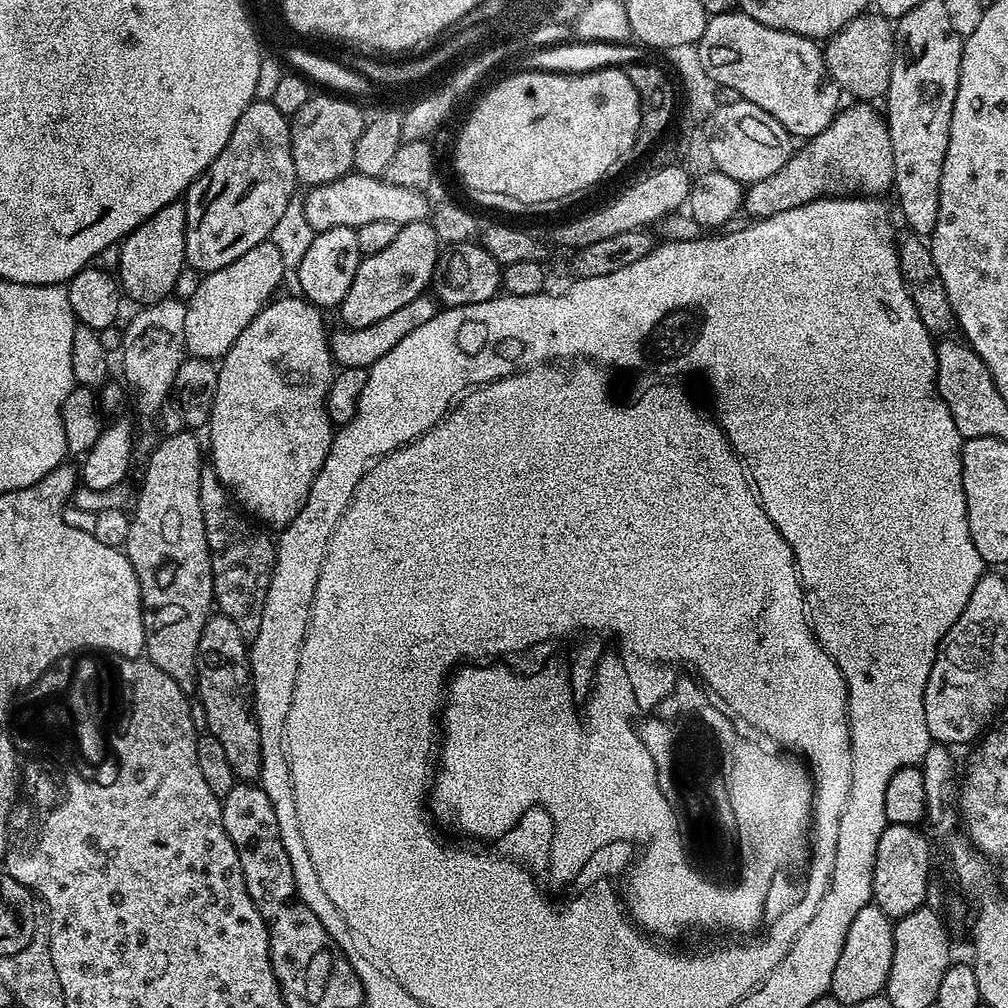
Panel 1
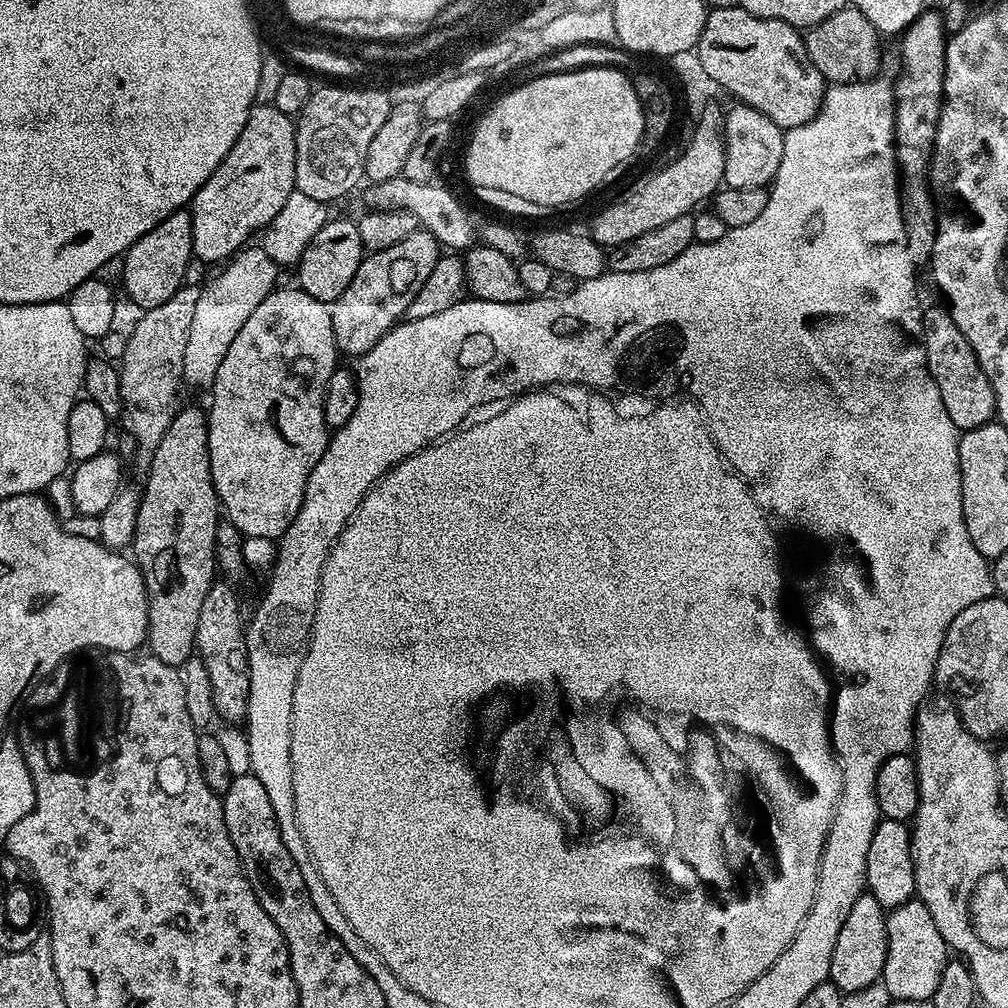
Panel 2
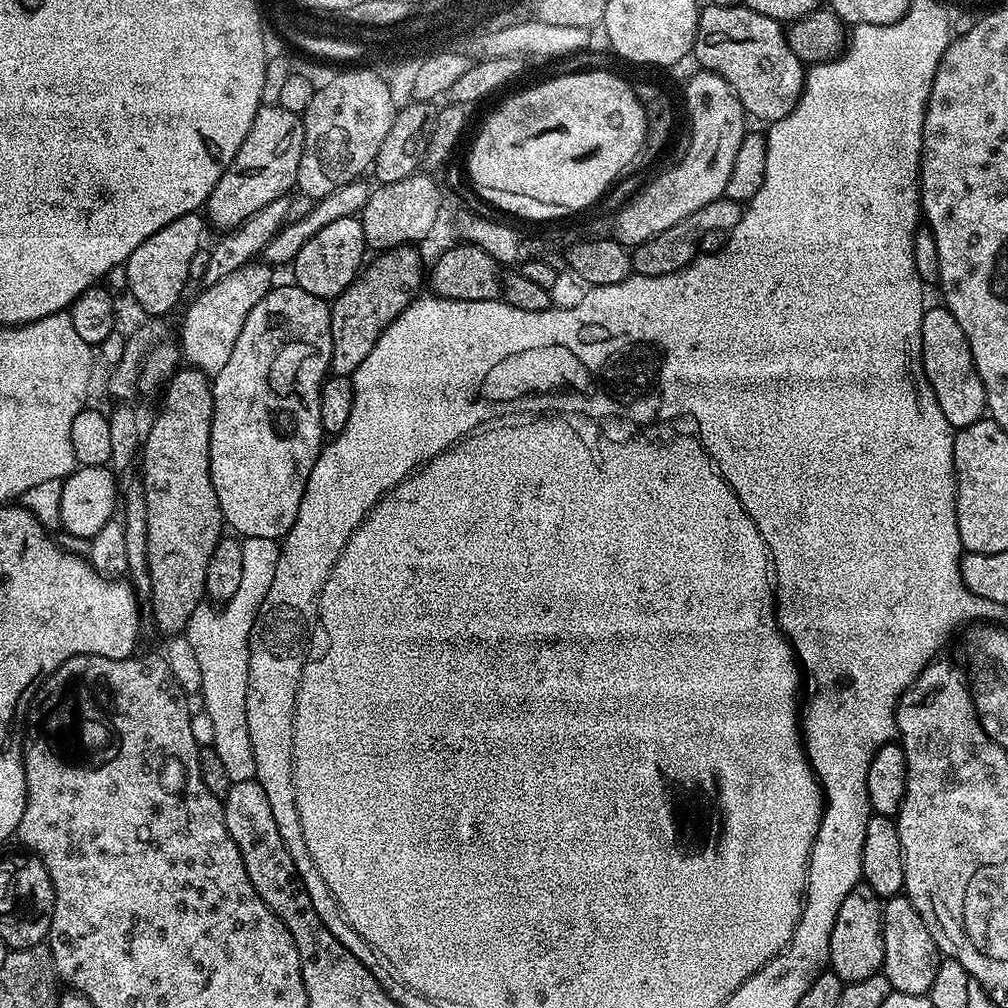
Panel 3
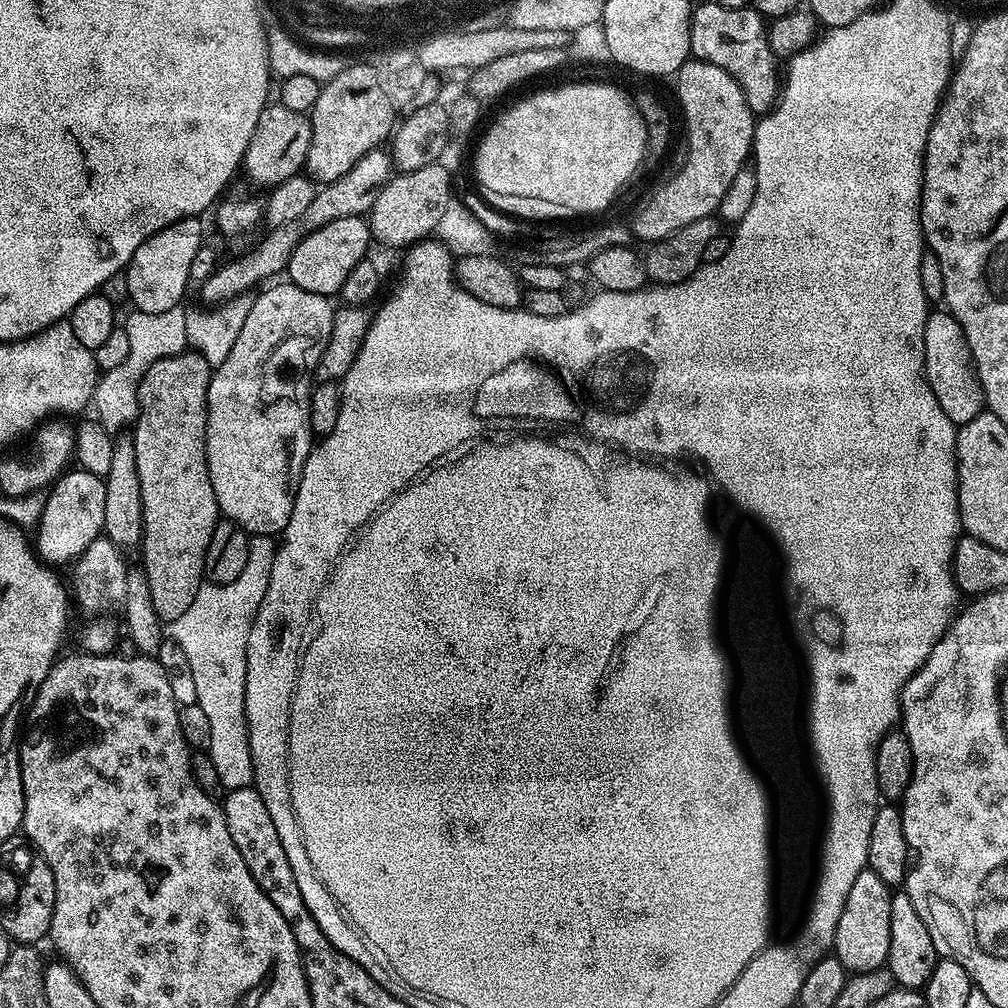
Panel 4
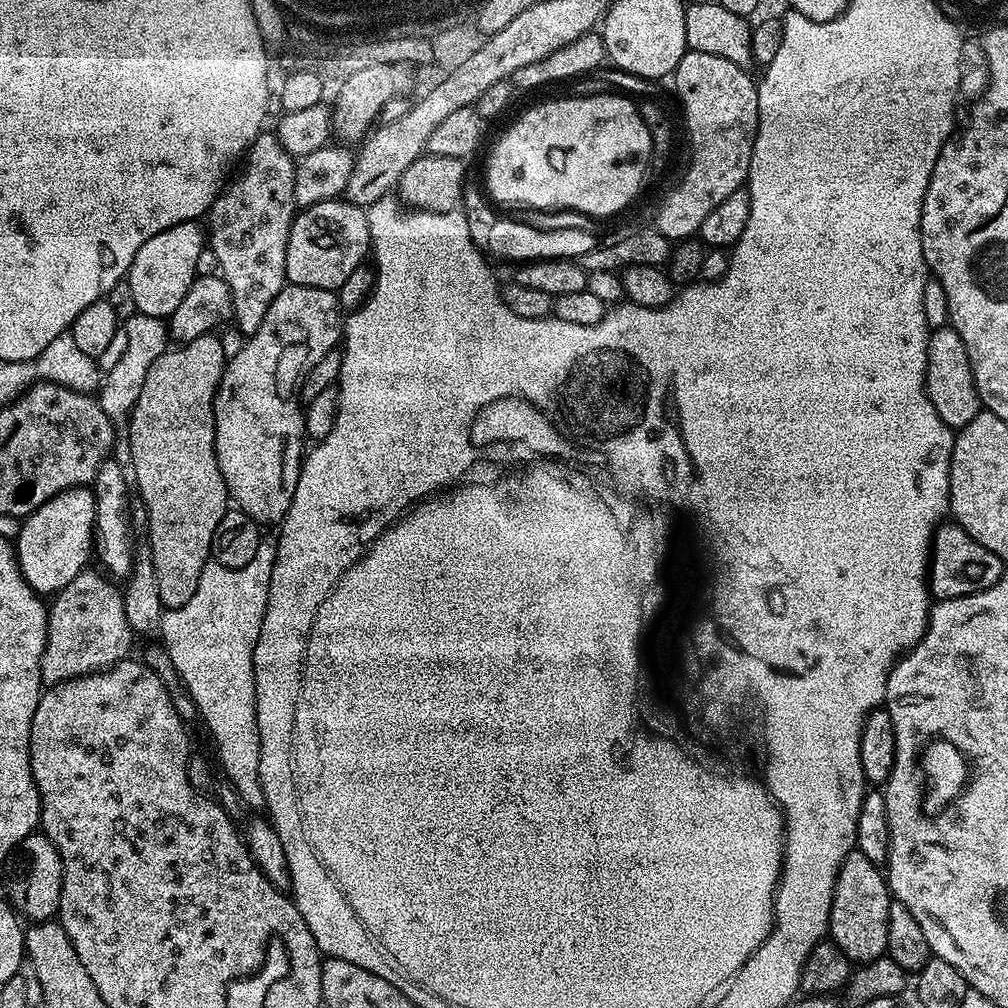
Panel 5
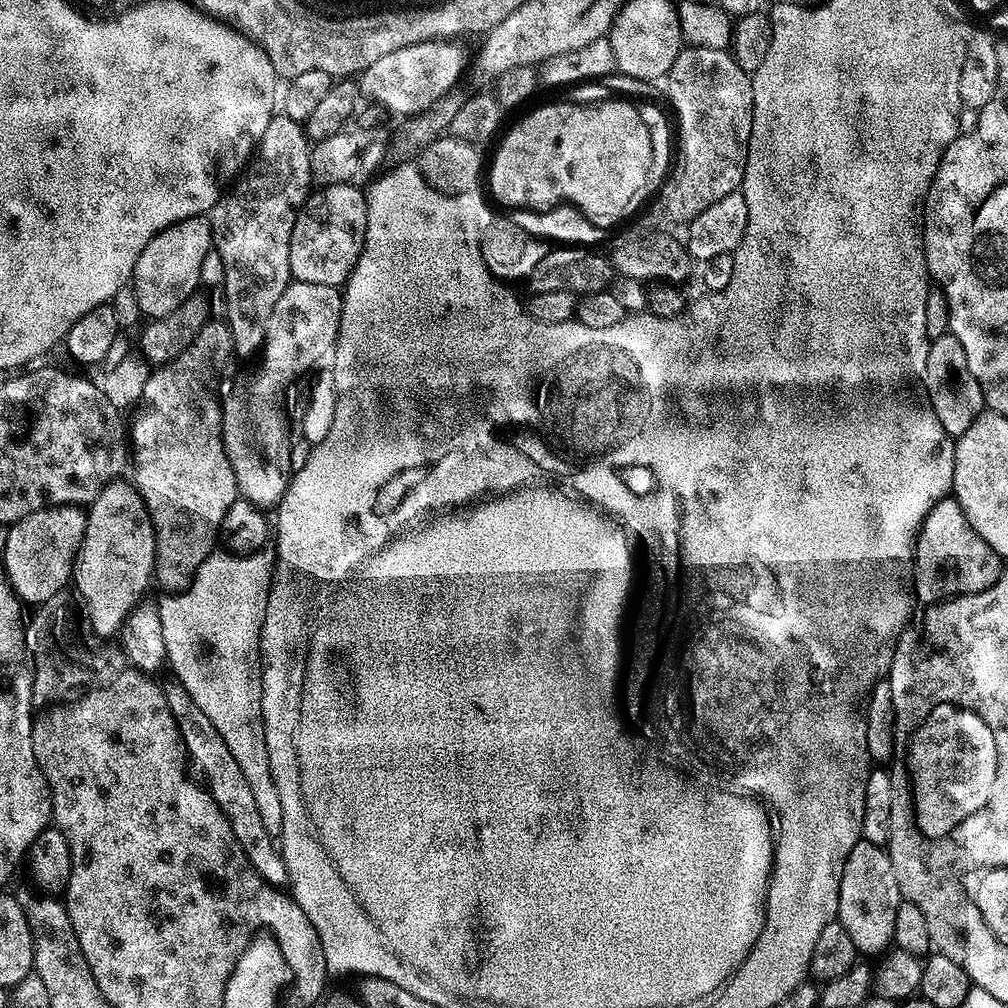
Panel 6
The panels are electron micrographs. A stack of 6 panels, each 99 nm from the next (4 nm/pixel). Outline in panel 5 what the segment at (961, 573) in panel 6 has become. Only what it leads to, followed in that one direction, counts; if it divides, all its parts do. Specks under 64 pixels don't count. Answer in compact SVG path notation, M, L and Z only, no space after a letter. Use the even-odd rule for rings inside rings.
M944 522L937 527L932 534L932 546L928 558L928 591L936 600L953 600L959 596L969 596L975 592L986 590L1000 581L1000 575L1006 571L1005 561L1000 560L986 546L974 542L972 536L966 534L966 530L961 528L956 522Z

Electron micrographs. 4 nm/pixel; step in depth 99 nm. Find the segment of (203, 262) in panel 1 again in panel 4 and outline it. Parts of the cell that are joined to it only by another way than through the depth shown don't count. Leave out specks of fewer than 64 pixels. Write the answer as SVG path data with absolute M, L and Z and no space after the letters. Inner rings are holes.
M280 103L268 104L258 118L258 126L254 126L254 138L250 138L243 167L261 176L268 186L278 185L307 165L311 141L312 121L305 113L286 110Z

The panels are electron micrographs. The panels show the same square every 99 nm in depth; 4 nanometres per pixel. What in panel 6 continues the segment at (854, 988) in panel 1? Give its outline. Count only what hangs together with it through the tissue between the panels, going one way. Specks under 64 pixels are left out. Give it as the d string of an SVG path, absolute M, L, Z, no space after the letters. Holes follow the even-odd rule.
M860 838L848 851L848 857L838 869L836 916L846 934L850 934L850 942L854 942L857 953L864 955L865 952L866 955L875 957L892 944L897 901L892 900L894 888L890 883L891 866L883 847Z

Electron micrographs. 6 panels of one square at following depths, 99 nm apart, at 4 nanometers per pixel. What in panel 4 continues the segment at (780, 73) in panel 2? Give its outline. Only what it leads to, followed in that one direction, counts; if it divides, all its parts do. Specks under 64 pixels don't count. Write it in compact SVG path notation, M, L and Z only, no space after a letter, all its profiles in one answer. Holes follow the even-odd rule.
M718 2L696 4L692 9L690 26L691 55L726 70L742 86L746 102L754 114L772 111L778 99L778 58L770 50L768 29L755 8L749 6L738 10L726 10Z

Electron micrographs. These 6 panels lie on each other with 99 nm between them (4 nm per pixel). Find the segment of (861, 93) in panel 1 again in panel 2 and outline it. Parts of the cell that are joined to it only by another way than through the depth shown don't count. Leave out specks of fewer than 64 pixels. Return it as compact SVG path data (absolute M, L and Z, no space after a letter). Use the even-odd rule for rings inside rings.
M845 6L830 14L830 18L807 29L803 37L806 54L810 54L810 62L818 66L818 74L822 74L829 85L855 84L858 80L871 80L877 75L882 36L856 8Z

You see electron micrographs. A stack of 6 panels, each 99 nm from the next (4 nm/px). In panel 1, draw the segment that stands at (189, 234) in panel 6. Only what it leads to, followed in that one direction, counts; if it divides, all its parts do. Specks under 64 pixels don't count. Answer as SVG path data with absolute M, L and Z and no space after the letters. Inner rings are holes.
M177 202L170 206L162 206L158 214L150 214L142 226L138 226L129 236L124 237L120 244L122 258L118 269L118 283L123 295L137 300L137 305L157 304L159 300L169 299L176 291L178 274L186 267L184 255L186 254L186 210L183 203Z

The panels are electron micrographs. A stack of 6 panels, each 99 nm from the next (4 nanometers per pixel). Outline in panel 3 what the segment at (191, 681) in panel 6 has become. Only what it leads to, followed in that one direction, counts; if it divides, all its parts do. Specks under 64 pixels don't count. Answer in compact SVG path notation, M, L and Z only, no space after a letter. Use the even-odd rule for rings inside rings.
M243 537L242 546L242 579L238 581L238 590L234 598L223 601L219 606L212 602L202 602L190 614L190 622L186 635L191 649L198 660L201 671L201 688L199 699L204 699L204 712L208 715L208 724L212 727L213 748L223 763L223 769L229 775L231 783L246 782L256 775L254 766L254 750L250 746L250 726L246 726L246 694L248 693L248 639L252 633L254 622L258 618L258 610L266 598L266 590L270 590L270 582L274 582L274 570L278 570L280 544L270 538Z

